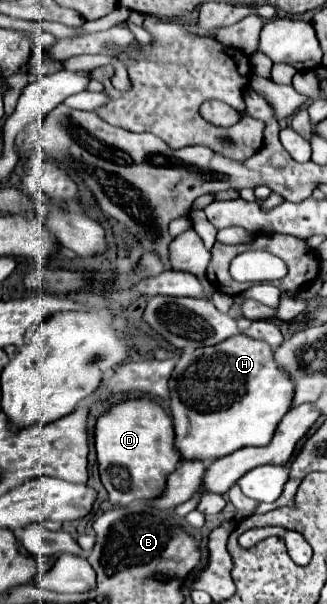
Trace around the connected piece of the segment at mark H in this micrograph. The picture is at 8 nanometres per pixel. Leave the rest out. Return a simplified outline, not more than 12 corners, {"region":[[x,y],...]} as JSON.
{"region":[[247,335],[181,353],[175,445],[213,461],[265,445],[295,385]]}

